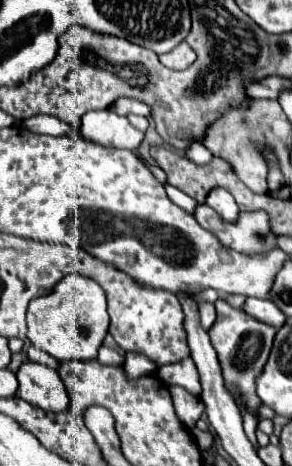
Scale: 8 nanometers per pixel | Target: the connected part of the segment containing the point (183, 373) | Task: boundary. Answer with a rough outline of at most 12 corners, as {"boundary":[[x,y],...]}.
{"boundary":[[190,357],[160,367],[156,375],[166,385],[180,385],[192,395],[202,391]]}

